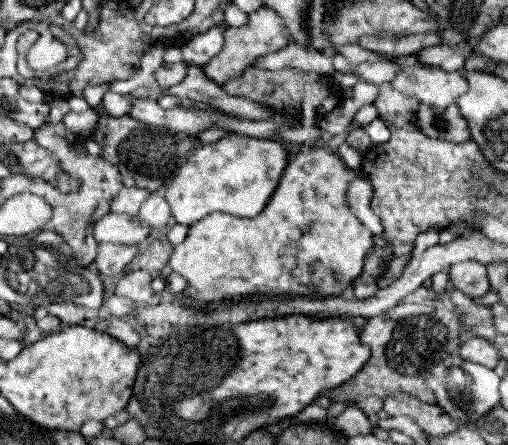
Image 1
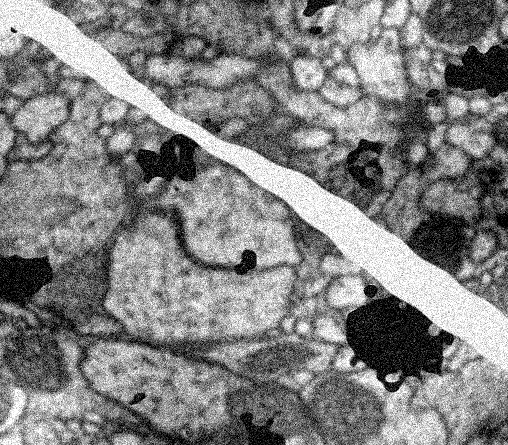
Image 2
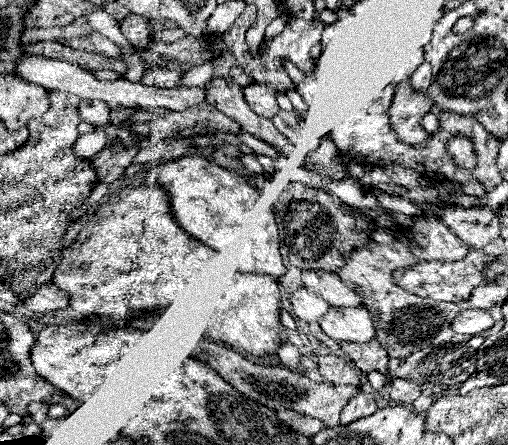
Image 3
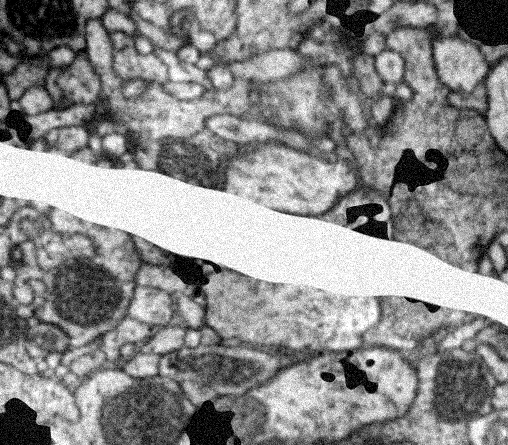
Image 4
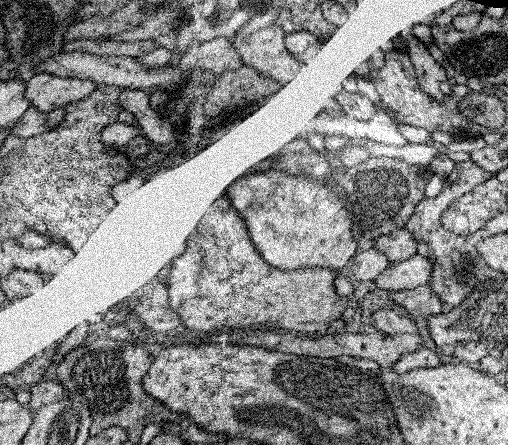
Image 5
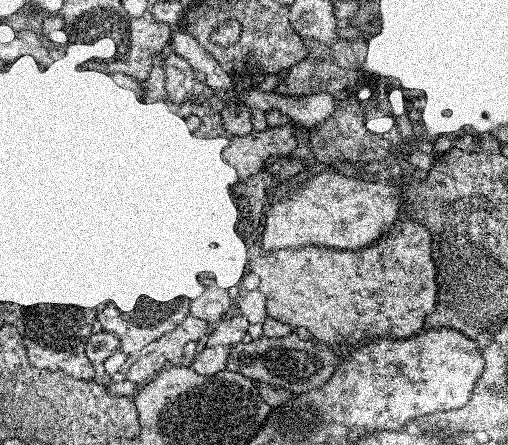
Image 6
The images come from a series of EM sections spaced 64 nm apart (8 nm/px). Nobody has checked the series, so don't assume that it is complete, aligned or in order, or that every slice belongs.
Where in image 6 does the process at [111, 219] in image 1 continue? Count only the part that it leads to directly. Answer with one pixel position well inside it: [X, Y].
[210, 303]

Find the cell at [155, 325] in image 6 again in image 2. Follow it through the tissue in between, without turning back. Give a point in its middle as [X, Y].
[431, 255]

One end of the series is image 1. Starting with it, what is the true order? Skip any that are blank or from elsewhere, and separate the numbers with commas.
1, 5, 3, 2, 4, 6

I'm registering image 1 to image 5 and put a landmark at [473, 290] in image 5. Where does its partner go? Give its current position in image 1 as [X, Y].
[60, 255]

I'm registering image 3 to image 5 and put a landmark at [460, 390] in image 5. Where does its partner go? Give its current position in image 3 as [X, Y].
[389, 432]

